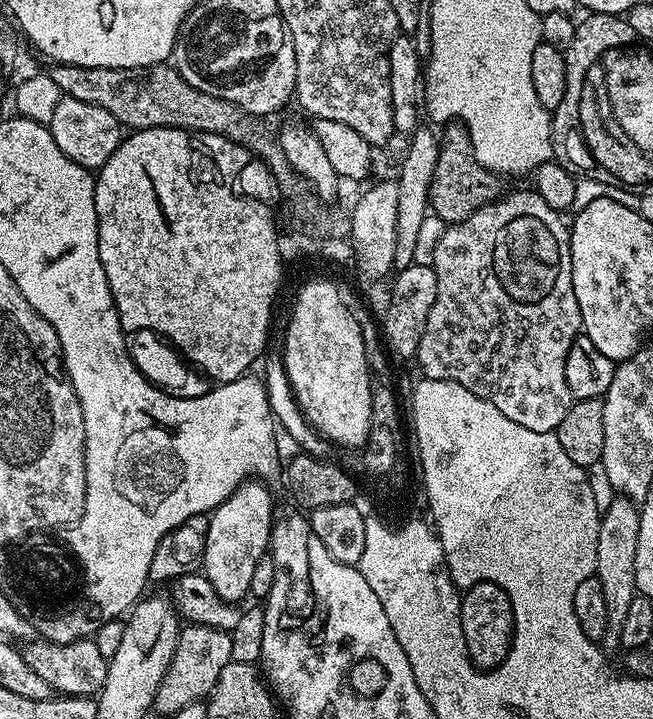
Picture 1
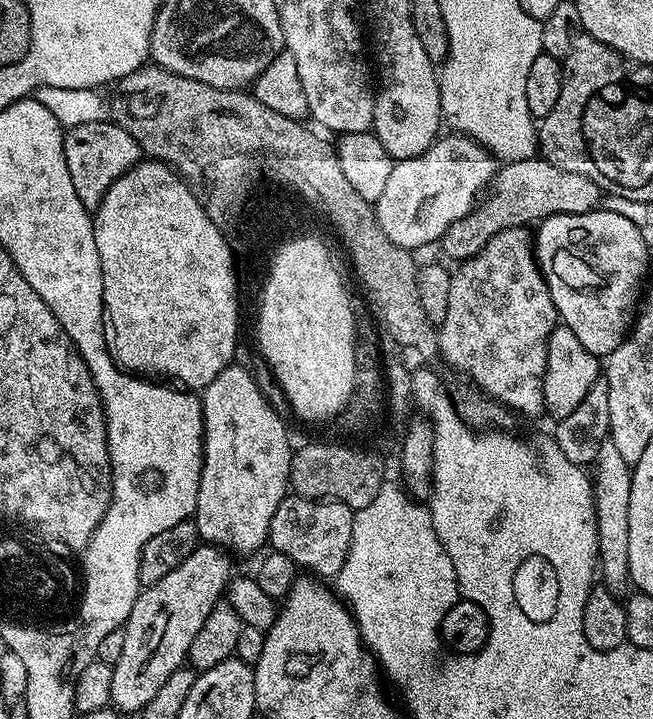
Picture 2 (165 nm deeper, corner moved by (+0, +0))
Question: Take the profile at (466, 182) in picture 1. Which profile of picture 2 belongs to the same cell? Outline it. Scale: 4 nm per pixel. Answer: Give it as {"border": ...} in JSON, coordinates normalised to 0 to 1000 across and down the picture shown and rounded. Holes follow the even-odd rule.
{"border":[[[832,220],[779,223],[761,238],[746,271],[723,293],[689,313],[683,325],[674,328],[671,345],[697,364],[709,364],[734,353],[738,342],[744,342],[744,337],[750,337],[760,325],[769,325],[769,320],[821,314],[827,307],[855,298],[910,295],[920,284],[917,259],[893,242],[861,236]]]}

